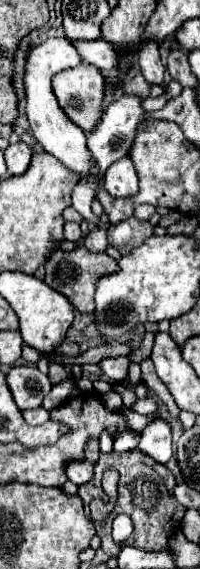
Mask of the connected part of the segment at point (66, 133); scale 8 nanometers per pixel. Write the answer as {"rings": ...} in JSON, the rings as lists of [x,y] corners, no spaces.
{"rings":[[[50,38],[30,48],[26,52],[26,66],[24,66],[24,90],[26,90],[26,116],[34,138],[48,154],[58,158],[64,166],[74,168],[74,172],[78,172],[80,176],[86,176],[88,172],[96,172],[90,152],[86,150],[86,136],[78,126],[74,126],[74,122],[70,122],[70,118],[66,118],[66,114],[62,114],[50,84],[54,74],[58,74],[64,68],[72,68],[78,62],[80,58],[78,54],[74,54],[74,46],[70,46],[68,38]]]}

